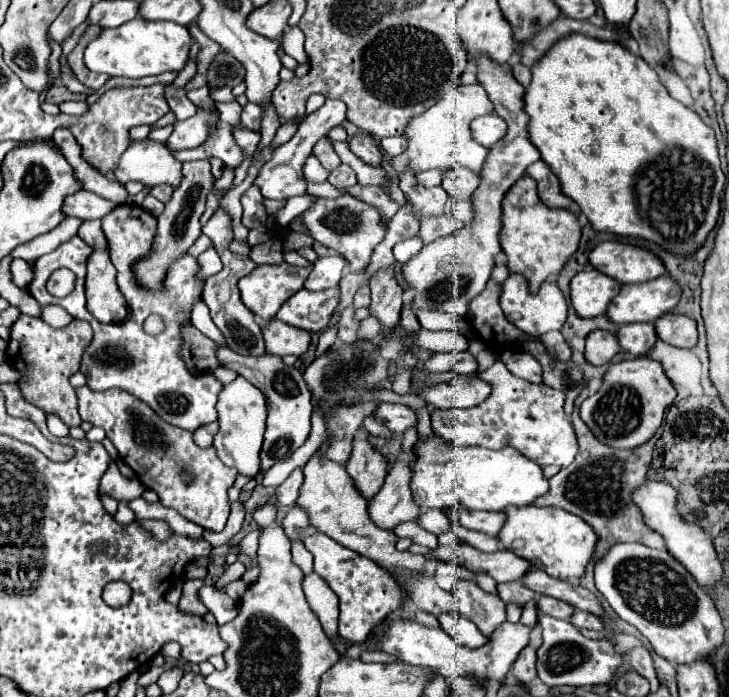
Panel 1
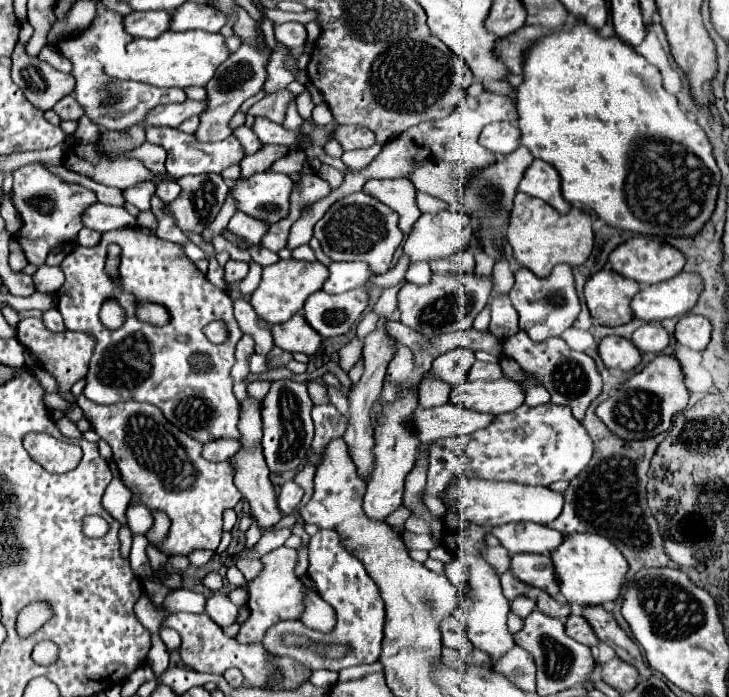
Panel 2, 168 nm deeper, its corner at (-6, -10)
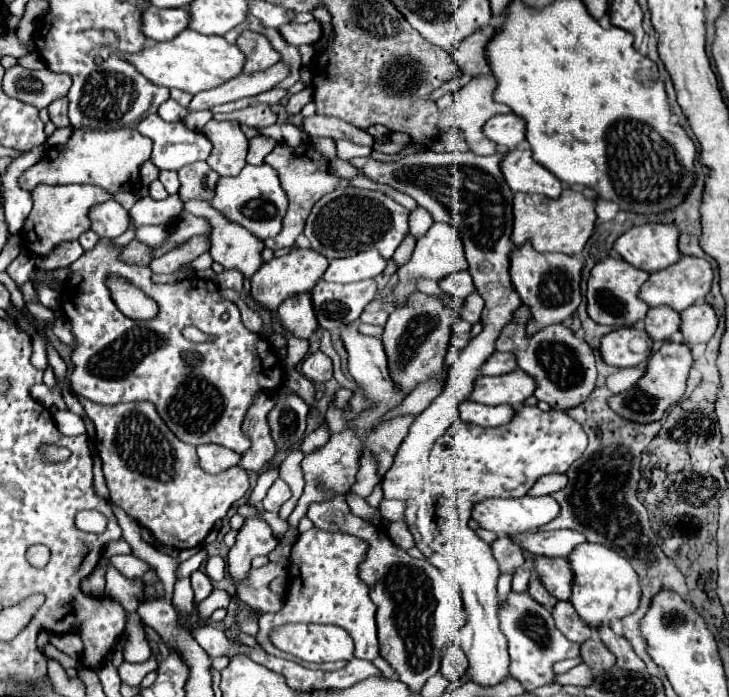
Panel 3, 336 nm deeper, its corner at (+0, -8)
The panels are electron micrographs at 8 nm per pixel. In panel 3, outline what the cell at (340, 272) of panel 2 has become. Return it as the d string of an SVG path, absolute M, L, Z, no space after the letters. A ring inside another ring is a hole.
M366 250L366 252L350 256L350 258L332 260L322 278L328 282L346 284L346 282L374 278L374 276L382 274L384 268L386 268L386 260L378 254L378 250Z

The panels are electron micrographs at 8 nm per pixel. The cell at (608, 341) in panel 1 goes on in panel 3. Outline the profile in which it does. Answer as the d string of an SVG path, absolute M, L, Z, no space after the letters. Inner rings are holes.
M618 328L602 338L600 356L610 366L636 366L652 354L652 340L642 328Z

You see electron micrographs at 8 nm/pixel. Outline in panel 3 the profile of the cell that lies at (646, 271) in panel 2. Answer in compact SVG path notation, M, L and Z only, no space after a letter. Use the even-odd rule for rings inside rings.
M642 224L624 232L614 250L632 266L656 272L678 262L678 236L680 230L674 224Z

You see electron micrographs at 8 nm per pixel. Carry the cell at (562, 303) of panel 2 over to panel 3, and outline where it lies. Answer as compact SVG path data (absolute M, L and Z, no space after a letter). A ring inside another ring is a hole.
M522 244L520 248L514 248L510 254L510 278L520 294L522 304L530 306L532 320L528 324L528 334L532 336L544 326L564 322L568 316L572 316L582 300L580 294L580 280L582 280L582 268L584 260L578 256L558 254L558 252L536 252L530 244Z

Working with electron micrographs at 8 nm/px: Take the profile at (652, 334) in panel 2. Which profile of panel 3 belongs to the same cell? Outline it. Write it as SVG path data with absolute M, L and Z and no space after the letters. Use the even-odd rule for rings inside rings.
M670 306L650 308L646 314L646 332L653 341L673 341L682 343L683 335L680 332L680 312L670 310Z

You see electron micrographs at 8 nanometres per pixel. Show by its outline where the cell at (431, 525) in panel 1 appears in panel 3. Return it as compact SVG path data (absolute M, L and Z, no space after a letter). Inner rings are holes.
M382 498L380 506L378 506L378 512L380 512L380 516L384 520L396 522L396 520L402 520L404 508L406 508L406 504L402 500L386 500L386 498Z

